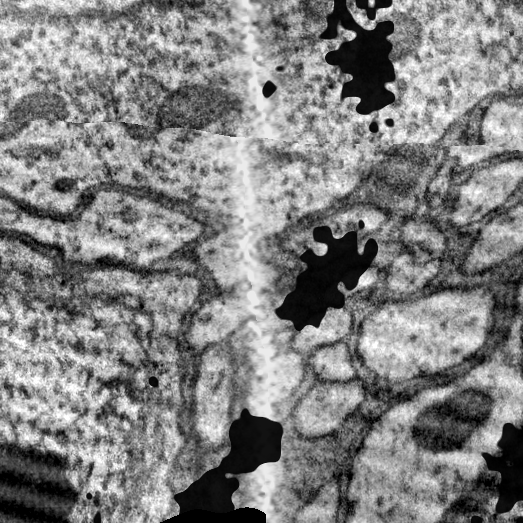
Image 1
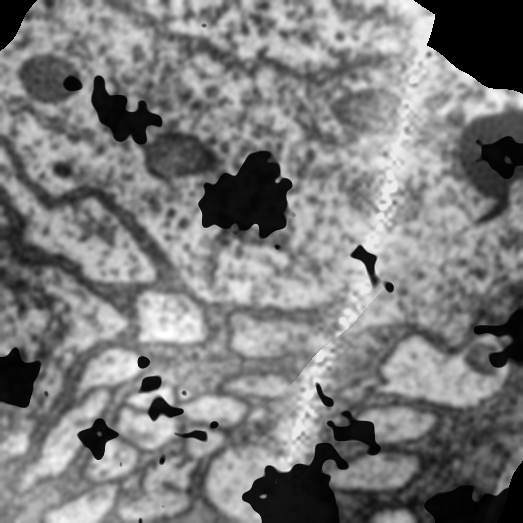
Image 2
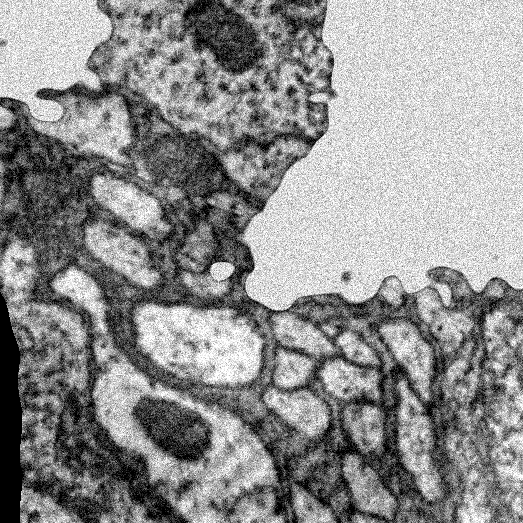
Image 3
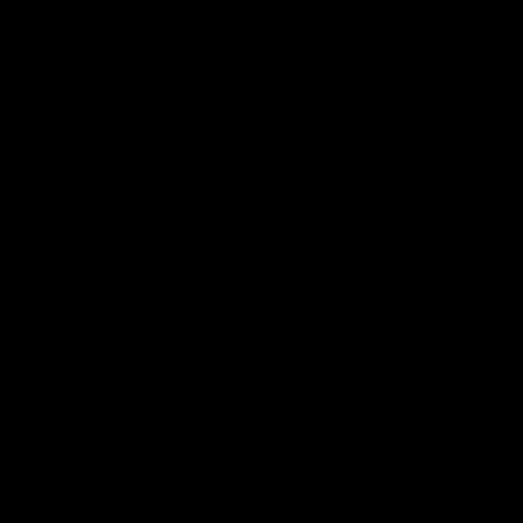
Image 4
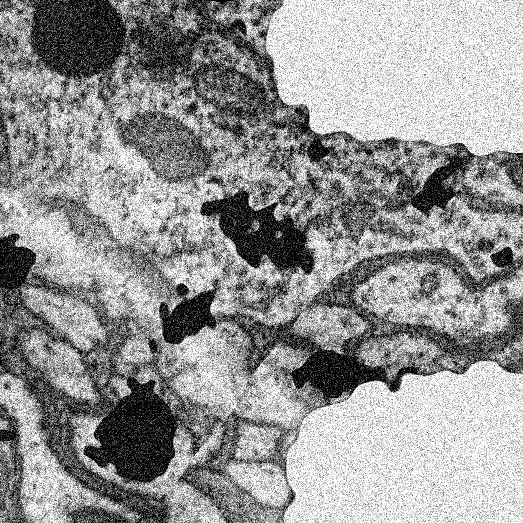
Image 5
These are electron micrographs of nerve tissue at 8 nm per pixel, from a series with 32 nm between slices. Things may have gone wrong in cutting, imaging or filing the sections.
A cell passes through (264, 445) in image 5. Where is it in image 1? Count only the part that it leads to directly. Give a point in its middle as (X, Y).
(333, 362)

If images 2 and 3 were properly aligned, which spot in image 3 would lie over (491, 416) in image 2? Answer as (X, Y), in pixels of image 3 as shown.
(42, 144)

